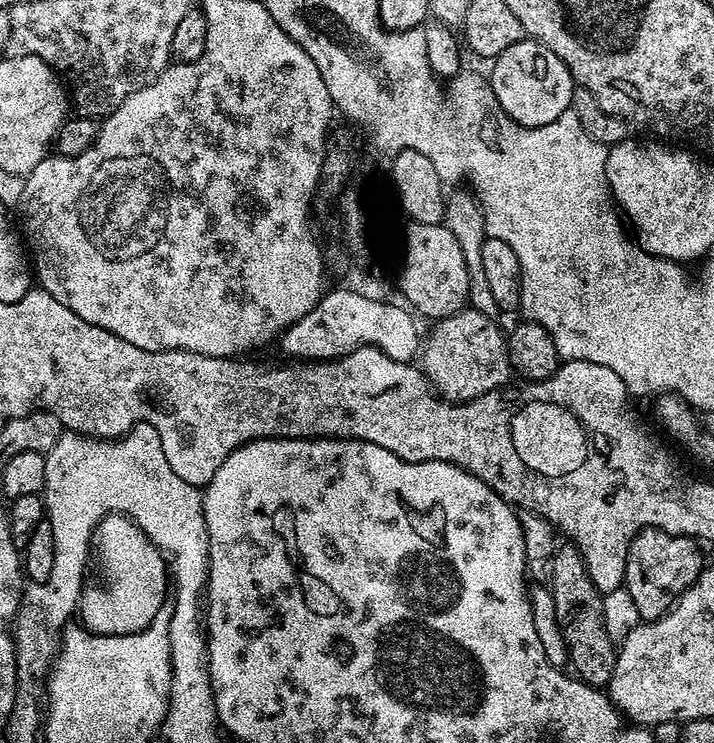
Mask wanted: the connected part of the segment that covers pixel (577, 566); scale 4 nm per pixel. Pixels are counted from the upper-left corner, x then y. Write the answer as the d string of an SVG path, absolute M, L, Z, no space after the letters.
M561 543L554 552L550 565L551 580L552 600L556 603L557 610L572 612L572 617L564 624L564 640L569 644L568 656L572 659L571 671L582 683L603 689L614 674L618 648L607 634L606 624L603 622L604 597L595 588L587 573L586 562L573 543Z

